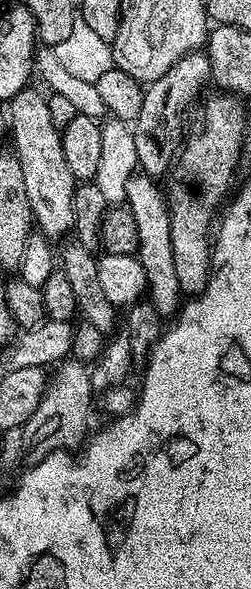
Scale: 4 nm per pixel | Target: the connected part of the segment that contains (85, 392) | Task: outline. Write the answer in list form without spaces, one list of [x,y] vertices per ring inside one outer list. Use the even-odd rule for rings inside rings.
[[[64,359],[54,366],[47,390],[37,403],[37,411],[26,423],[35,438],[33,453],[36,458],[66,450],[68,447],[78,446],[84,440],[85,434],[88,432],[87,420],[91,417],[91,393],[93,394],[91,370],[84,362],[76,359]]]

